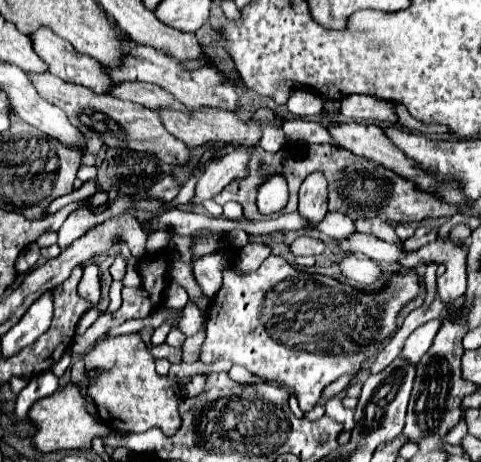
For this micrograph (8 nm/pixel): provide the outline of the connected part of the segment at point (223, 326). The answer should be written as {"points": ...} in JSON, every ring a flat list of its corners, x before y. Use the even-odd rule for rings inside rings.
{"points":[[270,255,258,271,248,275,238,275,230,265,224,271,224,285,208,309,210,317,200,361,228,359,254,375,282,383,294,389,302,411,310,411,326,385,346,373,358,371,364,361,376,355,380,345,394,333,398,313,416,297,418,289,416,271,392,277,380,295,368,295,366,299,350,285,298,271,276,255],[356,305,360,305,358,315],[358,325,368,327,358,331],[372,329,376,329,376,341,368,343],[350,343,360,343,360,347,352,351]]}

